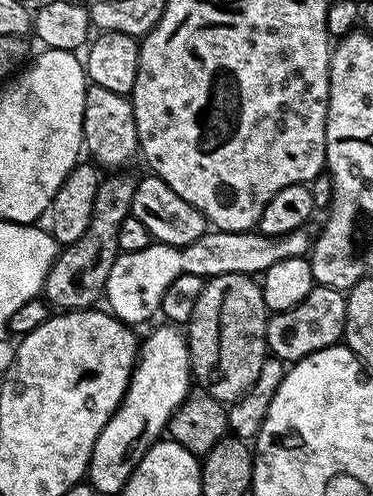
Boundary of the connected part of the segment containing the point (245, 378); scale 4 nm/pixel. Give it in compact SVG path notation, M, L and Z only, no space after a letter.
M231 273L230 275L214 276L211 279L216 285L226 285L221 315L221 335L219 338L218 369L221 378L213 384L209 393L214 399L231 403L242 399L262 372L262 363L270 355L266 327L270 316L266 307L266 299L260 290L260 281L255 276L246 273Z

